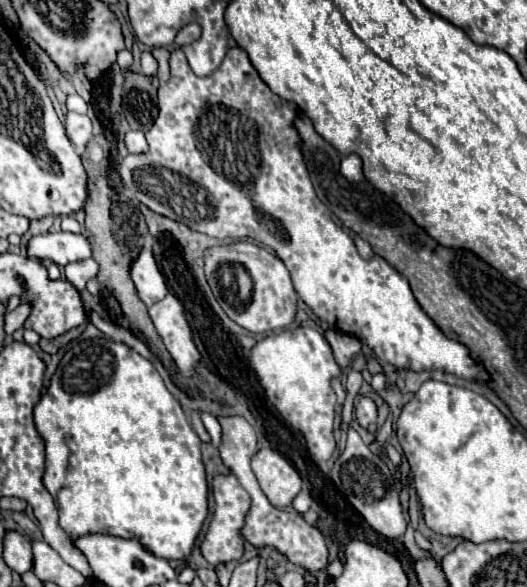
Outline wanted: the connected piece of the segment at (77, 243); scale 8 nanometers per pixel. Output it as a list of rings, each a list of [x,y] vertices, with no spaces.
[[[46,233],[28,241],[28,257],[50,259],[56,265],[66,265],[90,257],[90,243],[84,235],[74,233]]]

